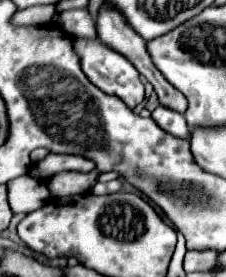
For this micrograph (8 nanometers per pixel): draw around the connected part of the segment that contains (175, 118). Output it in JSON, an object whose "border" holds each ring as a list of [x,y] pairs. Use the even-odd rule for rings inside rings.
{"border":[[[158,106],[154,112],[152,112],[152,118],[154,122],[168,134],[172,134],[174,138],[180,138],[180,140],[188,140],[190,138],[190,128],[186,126],[186,120],[182,114],[178,112],[172,112],[170,108],[164,108],[164,106]]]}

